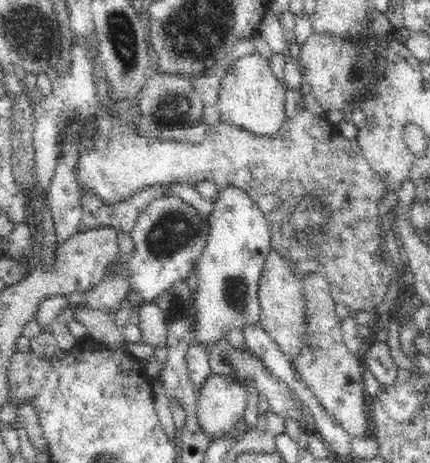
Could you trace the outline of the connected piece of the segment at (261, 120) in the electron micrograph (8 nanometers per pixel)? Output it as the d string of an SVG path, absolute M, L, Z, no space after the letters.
M260 53L230 62L224 78L219 82L220 94L218 94L217 107L221 122L256 135L275 135L286 117L285 89L285 82L274 76L270 68L270 60Z

